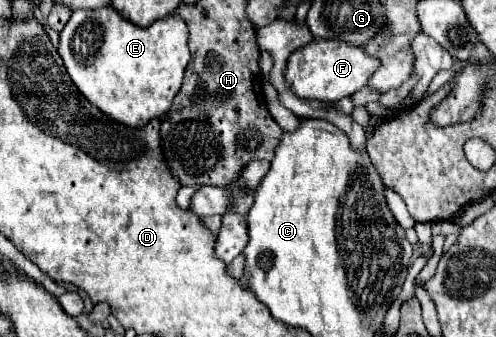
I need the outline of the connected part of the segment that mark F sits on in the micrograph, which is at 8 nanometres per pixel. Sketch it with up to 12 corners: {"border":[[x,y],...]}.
{"border":[[316,40],[290,54],[298,98],[336,102],[366,86],[378,60]]}

